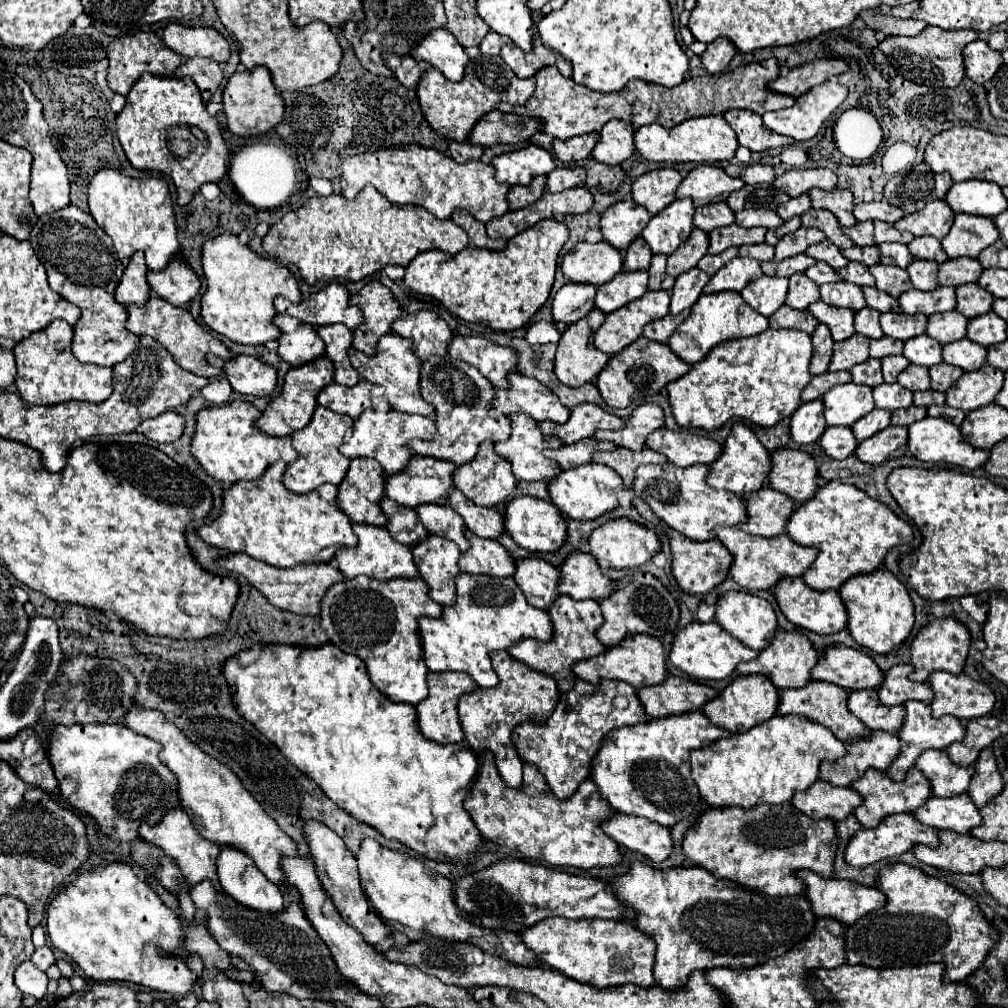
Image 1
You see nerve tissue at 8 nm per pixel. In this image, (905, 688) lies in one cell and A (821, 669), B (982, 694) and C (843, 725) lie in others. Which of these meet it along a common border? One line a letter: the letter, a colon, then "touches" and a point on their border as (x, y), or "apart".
A: touches (881, 682)
B: touches (932, 690)
C: apart

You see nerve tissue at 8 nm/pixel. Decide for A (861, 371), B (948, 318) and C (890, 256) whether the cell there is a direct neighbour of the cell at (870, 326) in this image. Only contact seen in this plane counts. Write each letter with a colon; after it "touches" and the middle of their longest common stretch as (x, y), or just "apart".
A: apart
B: apart
C: apart

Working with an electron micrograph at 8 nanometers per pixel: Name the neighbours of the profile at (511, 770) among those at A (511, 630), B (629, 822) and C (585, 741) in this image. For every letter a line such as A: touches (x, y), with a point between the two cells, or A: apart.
A: touches (493, 669)
B: apart
C: touches (531, 722)

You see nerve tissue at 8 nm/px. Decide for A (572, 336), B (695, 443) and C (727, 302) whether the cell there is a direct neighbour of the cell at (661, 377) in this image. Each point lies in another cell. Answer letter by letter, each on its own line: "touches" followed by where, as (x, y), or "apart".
A: touches (601, 370)
B: apart
C: touches (677, 355)

